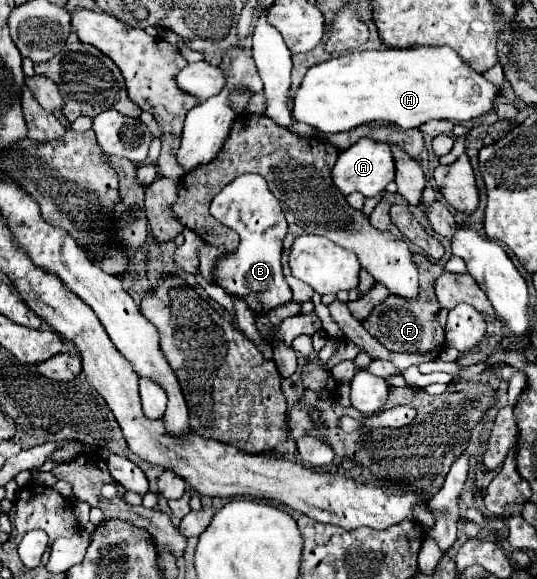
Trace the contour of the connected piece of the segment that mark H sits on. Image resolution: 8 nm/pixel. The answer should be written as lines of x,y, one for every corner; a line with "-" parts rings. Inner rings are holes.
414,47
414,49
380,49
380,51
358,51
312,65
302,85
294,95
294,119
312,125
324,135
350,131
358,125
382,121
394,123
402,129
420,127
430,119
448,119
464,123
480,117
492,109
498,89
488,83
480,73
470,69
450,47

